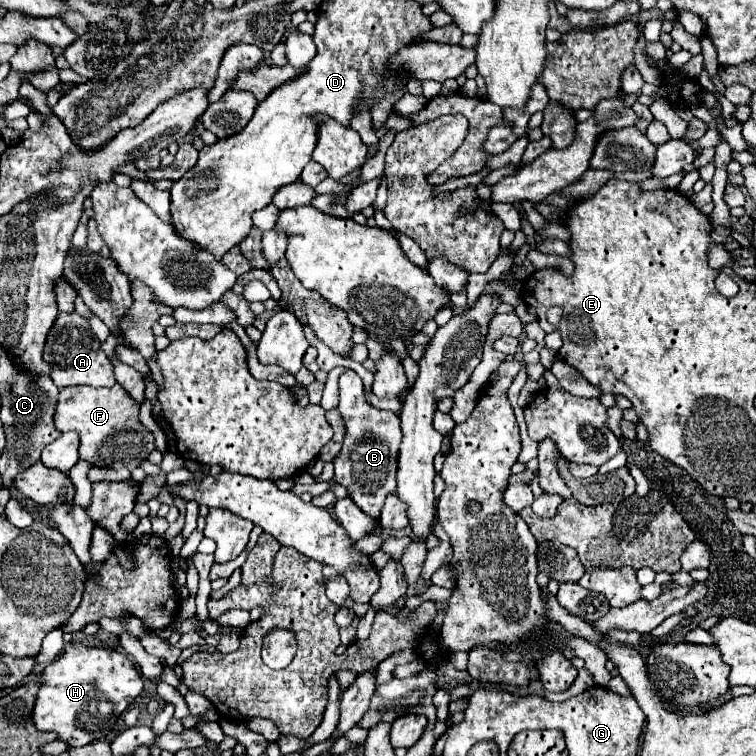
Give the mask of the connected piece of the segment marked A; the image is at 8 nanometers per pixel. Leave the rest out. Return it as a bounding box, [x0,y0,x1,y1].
[43,313,115,387]

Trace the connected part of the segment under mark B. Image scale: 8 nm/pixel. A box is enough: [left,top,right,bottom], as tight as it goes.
[333,369,401,517]

